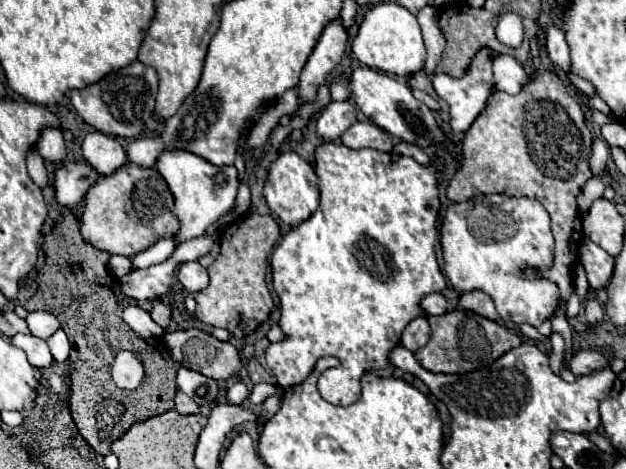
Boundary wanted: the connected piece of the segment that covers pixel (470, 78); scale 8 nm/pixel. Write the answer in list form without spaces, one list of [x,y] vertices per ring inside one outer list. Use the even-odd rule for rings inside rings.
[[[482,48],[474,56],[470,70],[458,80],[450,78],[446,74],[436,74],[434,76],[434,90],[438,92],[438,96],[442,96],[450,104],[449,115],[452,130],[456,132],[467,131],[472,120],[484,110],[486,98],[490,98],[490,94],[492,94],[492,52],[488,48]]]

